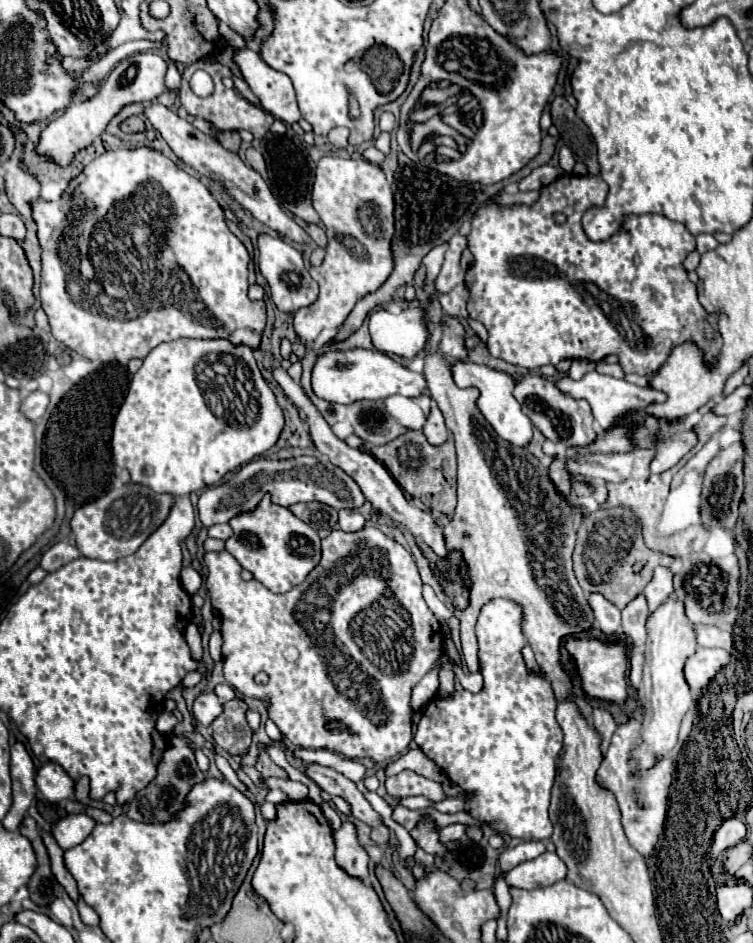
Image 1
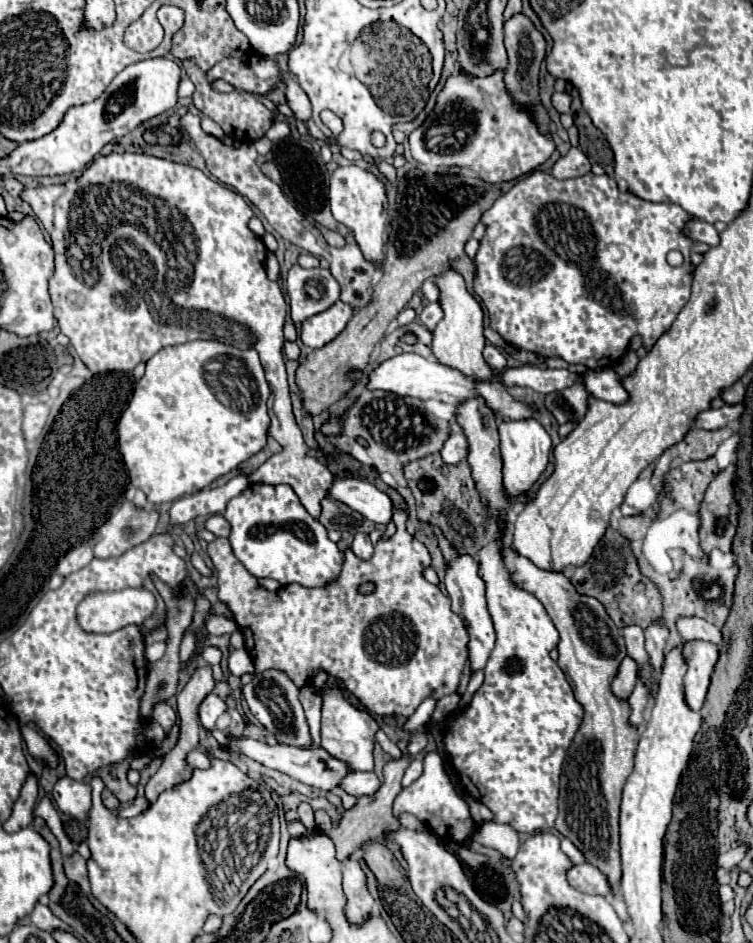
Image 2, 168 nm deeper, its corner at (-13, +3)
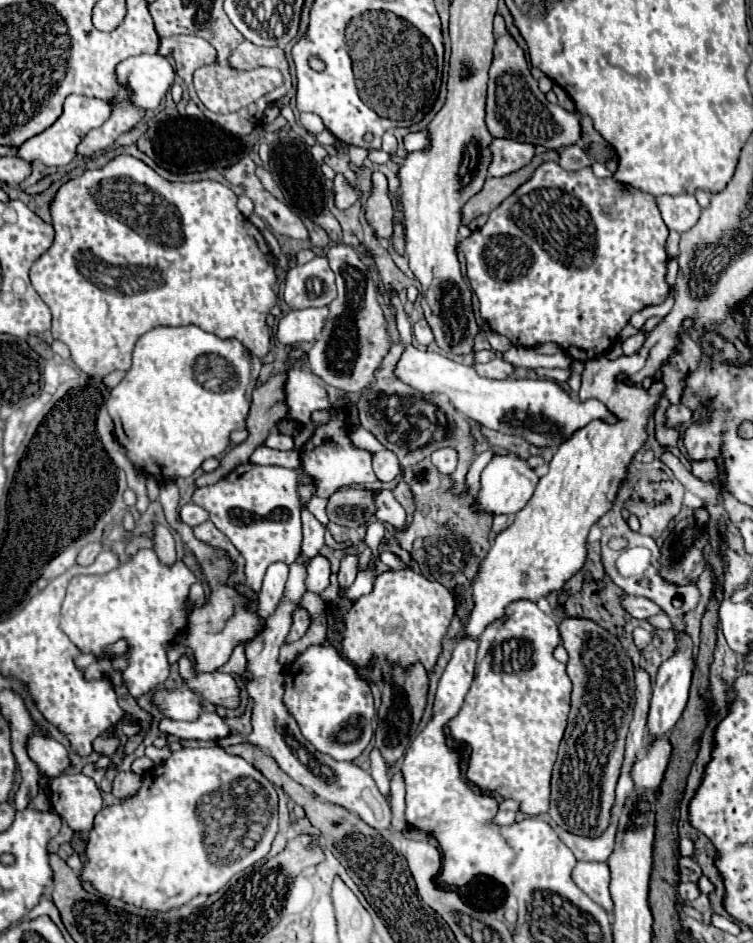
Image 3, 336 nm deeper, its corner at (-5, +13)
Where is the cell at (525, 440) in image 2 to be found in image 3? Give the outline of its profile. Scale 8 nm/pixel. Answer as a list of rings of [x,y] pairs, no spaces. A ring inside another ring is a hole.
[[[517,454],[495,456],[487,464],[487,468],[481,472],[481,488],[475,492],[475,512],[479,512],[479,514],[485,512],[489,516],[495,516],[495,514],[515,514],[531,498],[537,482],[539,482],[539,476]]]

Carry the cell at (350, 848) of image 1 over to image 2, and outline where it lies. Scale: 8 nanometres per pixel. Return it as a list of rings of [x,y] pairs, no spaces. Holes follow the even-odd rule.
[[[345,858],[343,862],[343,890],[347,896],[347,916],[351,922],[359,924],[373,910],[373,898],[367,888],[367,876],[359,860]]]

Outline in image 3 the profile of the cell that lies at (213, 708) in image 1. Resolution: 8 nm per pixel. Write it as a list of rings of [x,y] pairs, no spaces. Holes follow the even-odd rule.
[[[189,688],[157,690],[151,696],[151,704],[171,720],[195,720],[201,712],[201,698]]]

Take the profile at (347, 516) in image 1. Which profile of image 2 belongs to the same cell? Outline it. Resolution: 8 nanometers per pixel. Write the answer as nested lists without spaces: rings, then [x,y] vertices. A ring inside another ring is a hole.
[[[357,532],[357,534],[355,534],[351,548],[353,548],[353,552],[355,552],[357,556],[361,556],[363,560],[367,560],[367,558],[373,554],[371,538],[369,538],[369,534],[363,534],[363,532]]]

